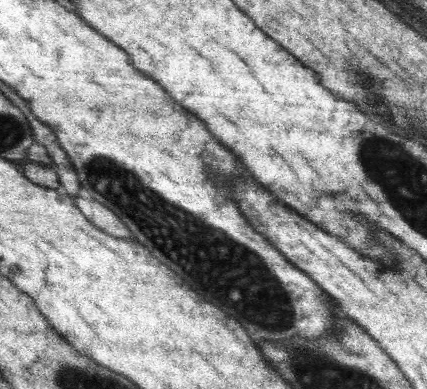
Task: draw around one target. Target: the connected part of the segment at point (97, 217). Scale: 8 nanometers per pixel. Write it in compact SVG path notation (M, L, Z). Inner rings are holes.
M75 196L74 202L84 215L97 225L98 228L105 230L112 236L130 239L128 238L130 232L128 232L126 224L124 224L124 221L113 211L113 209L106 208L105 205L84 198L83 196Z

